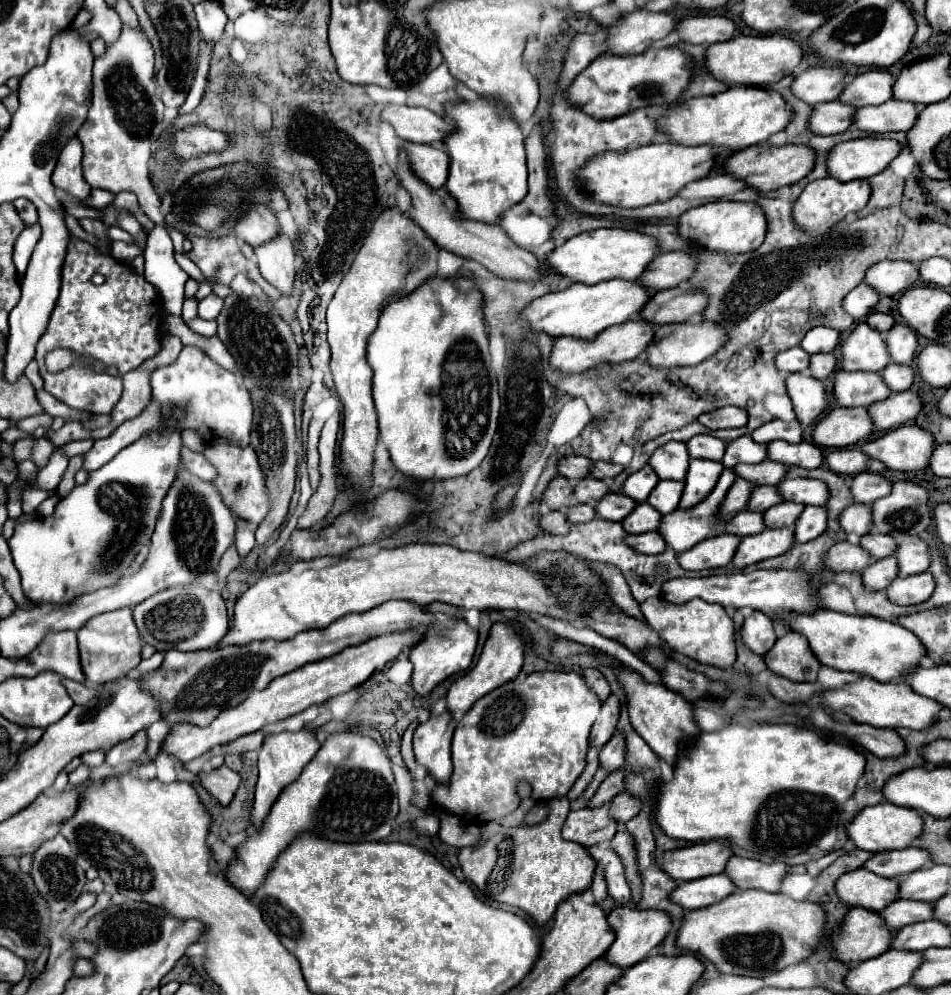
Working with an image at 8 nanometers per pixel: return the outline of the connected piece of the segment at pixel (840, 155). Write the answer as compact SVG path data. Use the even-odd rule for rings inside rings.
M859 138L837 144L829 152L827 168L833 178L841 182L855 178L871 178L883 172L891 160L899 156L903 146L887 138Z

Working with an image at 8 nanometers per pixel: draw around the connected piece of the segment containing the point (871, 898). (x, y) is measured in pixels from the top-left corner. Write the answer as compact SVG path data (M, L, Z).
M853 870L843 874L837 880L837 896L849 906L861 906L873 912L883 910L891 902L895 902L895 890L899 890L899 882L893 878L883 878L871 874L871 870Z

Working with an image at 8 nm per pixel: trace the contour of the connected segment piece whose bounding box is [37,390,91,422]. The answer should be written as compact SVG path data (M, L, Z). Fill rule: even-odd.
M39 390L39 392L37 392L37 398L39 398L39 402L43 404L45 412L49 412L51 416L61 416L61 418L65 418L65 420L77 420L77 422L81 422L81 420L85 420L85 418L91 418L89 412L71 410L69 406L65 406L63 402L59 402L57 398L53 398L53 396L51 396L49 392L45 392L45 390Z

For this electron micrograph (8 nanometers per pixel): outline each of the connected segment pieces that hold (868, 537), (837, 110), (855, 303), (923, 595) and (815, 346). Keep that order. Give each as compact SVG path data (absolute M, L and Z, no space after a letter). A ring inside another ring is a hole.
M869 532L861 538L861 546L875 558L887 558L891 554L895 554L895 538L887 538L887 534L877 534L877 532Z
M839 100L823 102L813 108L813 114L809 118L809 130L823 136L845 132L855 120L855 110L857 108L847 106Z
M861 282L857 288L853 288L845 300L843 300L843 308L855 318L865 318L873 308L875 304L879 302L879 294L875 294L875 290L871 290L871 286L867 286L865 282Z
M921 572L907 578L895 578L887 588L887 596L893 604L921 604L931 598L935 590L935 578L931 572Z
M817 326L805 334L801 348L807 354L819 354L819 352L833 352L837 348L837 344L839 344L837 330L831 330L827 326Z

